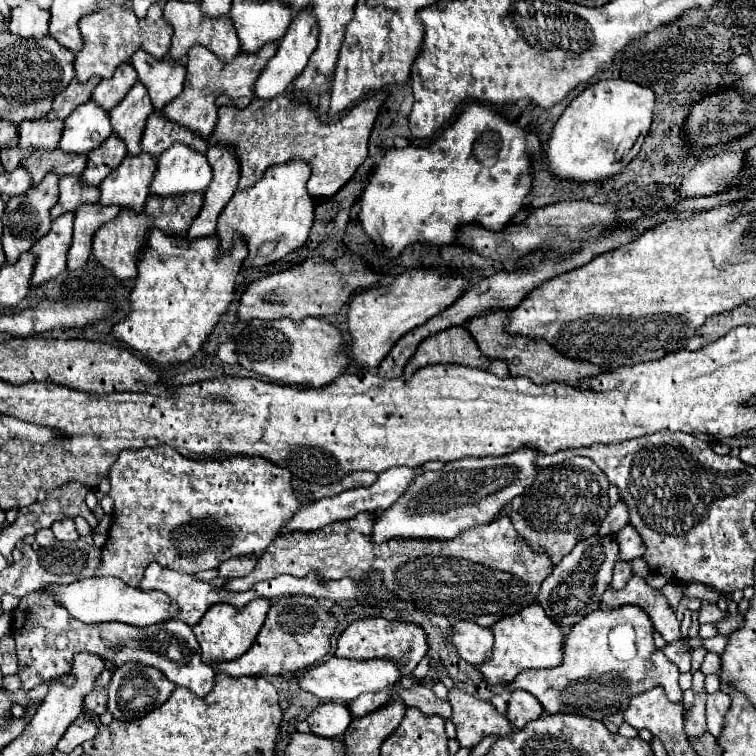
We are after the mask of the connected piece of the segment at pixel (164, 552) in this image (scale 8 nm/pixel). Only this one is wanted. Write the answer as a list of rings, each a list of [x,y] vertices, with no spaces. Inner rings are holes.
[[[145,447],[145,449],[139,449],[139,451],[123,451],[119,455],[119,459],[115,461],[115,465],[111,467],[111,473],[109,473],[109,481],[111,481],[111,493],[109,497],[113,499],[115,503],[115,509],[113,509],[113,525],[109,529],[109,535],[107,535],[107,543],[103,547],[103,563],[101,567],[95,571],[97,577],[101,575],[113,575],[117,579],[123,579],[123,582],[130,587],[137,587],[143,579],[143,573],[145,573],[145,567],[153,561],[157,561],[159,565],[163,567],[169,567],[173,571],[181,571],[181,573],[197,573],[197,571],[205,571],[205,569],[217,569],[223,561],[231,559],[231,557],[259,557],[267,551],[267,547],[281,535],[281,527],[285,527],[285,523],[303,507],[303,505],[309,505],[313,503],[315,499],[311,497],[305,497],[301,499],[301,495],[295,491],[293,487],[293,475],[289,471],[285,471],[283,467],[275,465],[275,463],[269,463],[261,457],[231,457],[231,459],[225,459],[225,461],[191,461],[191,459],[185,459],[183,455],[177,455],[177,451],[173,451],[171,447]]]

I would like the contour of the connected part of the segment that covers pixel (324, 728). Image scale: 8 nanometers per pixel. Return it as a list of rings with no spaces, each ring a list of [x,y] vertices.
[[[321,703],[307,717],[311,733],[321,737],[341,737],[347,731],[351,721],[353,715],[349,707],[343,703]]]

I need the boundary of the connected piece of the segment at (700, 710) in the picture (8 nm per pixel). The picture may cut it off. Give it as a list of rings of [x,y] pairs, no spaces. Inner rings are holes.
[[[701,691],[699,695],[695,695],[695,701],[691,705],[691,709],[687,709],[685,713],[685,733],[691,735],[701,735],[707,731],[705,725],[705,697],[707,693]]]

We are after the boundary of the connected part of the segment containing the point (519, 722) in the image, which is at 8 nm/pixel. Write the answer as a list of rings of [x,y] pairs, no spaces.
[[[513,691],[509,703],[507,703],[507,719],[511,721],[513,727],[517,729],[523,729],[529,721],[541,717],[543,713],[543,707],[537,703],[537,699],[533,695],[529,695],[529,691]]]

